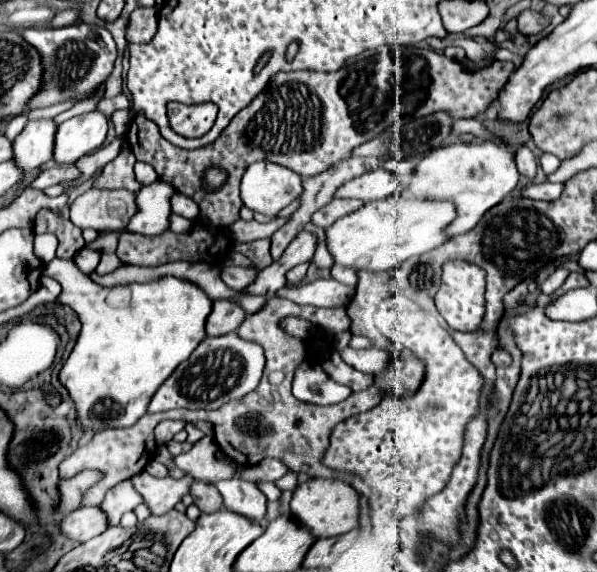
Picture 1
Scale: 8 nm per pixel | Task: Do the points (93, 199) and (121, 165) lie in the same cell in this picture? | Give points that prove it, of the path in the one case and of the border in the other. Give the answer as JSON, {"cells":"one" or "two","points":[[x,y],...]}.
{"cells":"two","points":[[93,188],[97,188],[100,190],[126,189],[128,192],[133,192],[134,194],[136,194]]}

